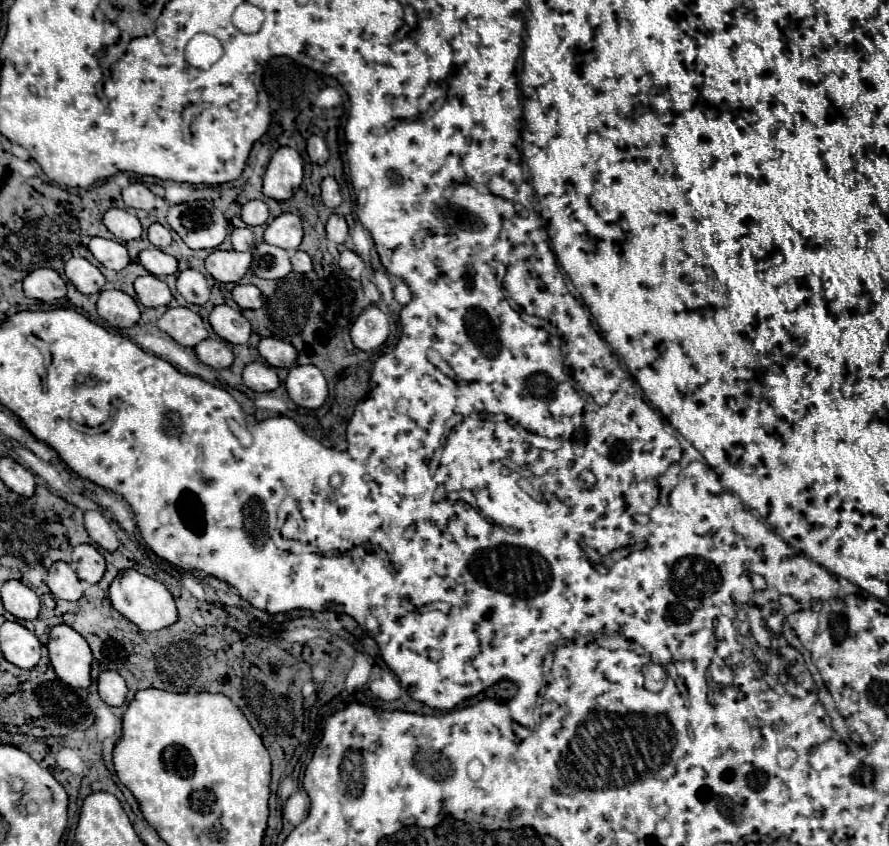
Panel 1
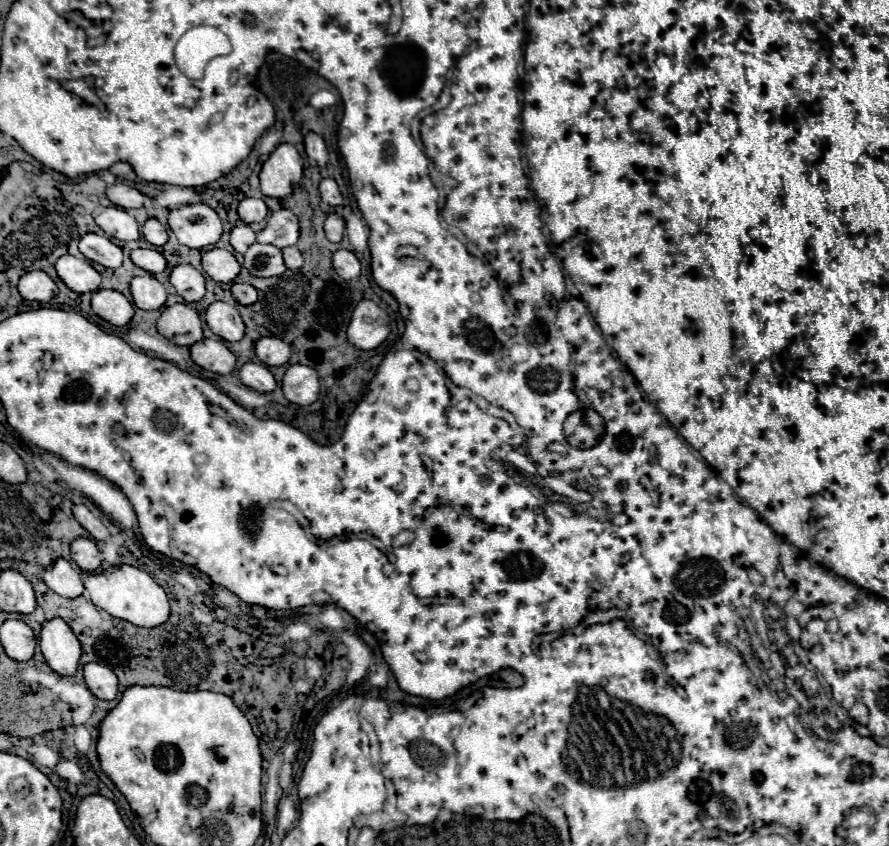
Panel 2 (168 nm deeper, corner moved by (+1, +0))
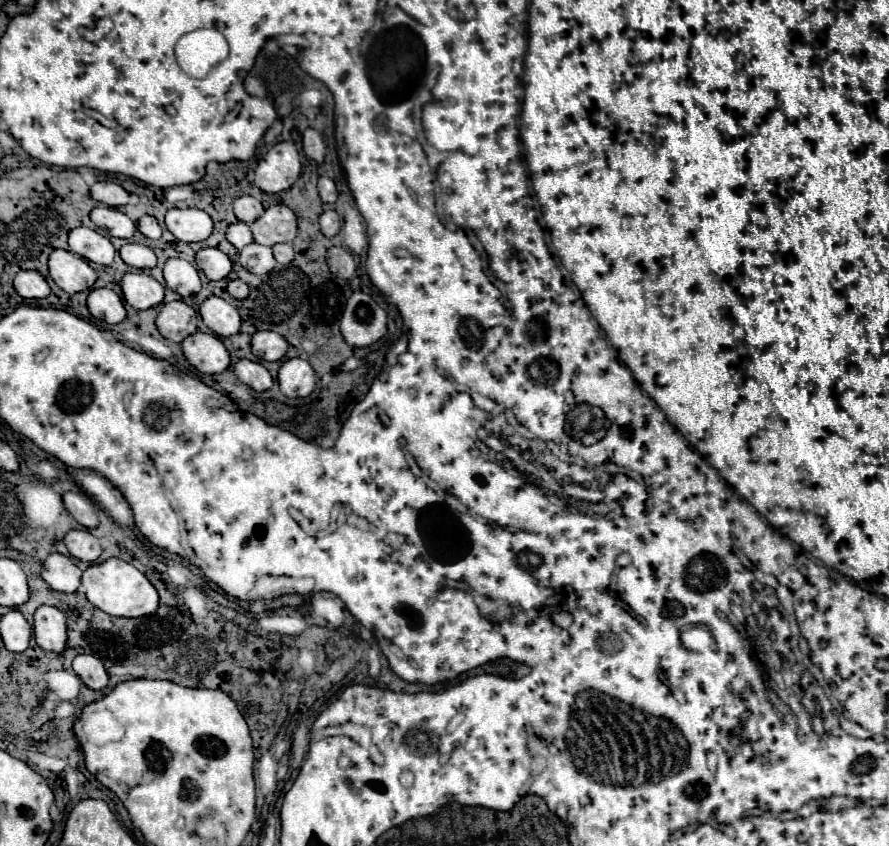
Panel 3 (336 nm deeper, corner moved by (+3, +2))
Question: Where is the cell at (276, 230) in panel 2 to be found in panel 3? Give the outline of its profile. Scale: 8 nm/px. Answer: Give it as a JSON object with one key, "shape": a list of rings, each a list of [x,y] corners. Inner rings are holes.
{"shape":[[[282,203],[268,207],[264,211],[264,215],[252,223],[252,235],[254,235],[254,241],[260,245],[272,247],[276,243],[292,243],[296,237],[296,215],[294,215],[294,211]]]}

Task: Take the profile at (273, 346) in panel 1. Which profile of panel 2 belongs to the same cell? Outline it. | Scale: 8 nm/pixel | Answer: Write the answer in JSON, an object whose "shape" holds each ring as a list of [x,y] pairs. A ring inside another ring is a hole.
{"shape":[[[262,337],[256,343],[256,355],[266,365],[286,365],[290,359],[290,347],[276,337]]]}

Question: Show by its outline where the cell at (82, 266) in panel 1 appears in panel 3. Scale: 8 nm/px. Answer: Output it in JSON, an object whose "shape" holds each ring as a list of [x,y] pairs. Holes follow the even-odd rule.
{"shape":[[[56,249],[48,259],[48,269],[52,281],[70,295],[92,289],[96,281],[96,271],[88,265],[84,257],[72,251]]]}

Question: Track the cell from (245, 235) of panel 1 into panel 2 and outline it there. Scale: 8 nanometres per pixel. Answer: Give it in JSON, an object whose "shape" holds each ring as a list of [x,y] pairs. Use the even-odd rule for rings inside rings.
{"shape":[[[238,225],[232,229],[232,235],[230,235],[230,245],[238,251],[238,253],[244,253],[252,243],[256,243],[256,233],[248,227],[248,225]]]}

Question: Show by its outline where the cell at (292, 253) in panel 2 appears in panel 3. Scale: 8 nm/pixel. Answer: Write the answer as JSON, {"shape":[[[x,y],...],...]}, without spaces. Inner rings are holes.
{"shape":[[[290,243],[272,245],[272,253],[274,253],[274,259],[276,259],[280,265],[288,265],[288,263],[294,259],[294,249],[292,249]]]}

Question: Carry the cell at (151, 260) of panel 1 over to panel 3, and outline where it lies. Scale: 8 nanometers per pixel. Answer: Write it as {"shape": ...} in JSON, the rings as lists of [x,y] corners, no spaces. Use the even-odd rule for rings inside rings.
{"shape":[[[126,243],[120,249],[120,257],[126,265],[136,267],[136,269],[152,269],[156,267],[156,255],[150,247],[146,245],[136,245],[136,243]]]}

